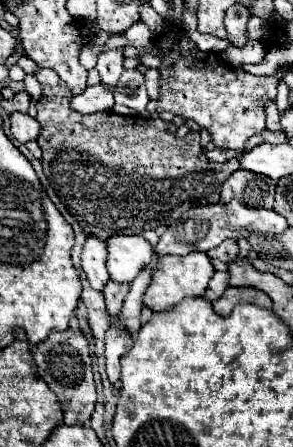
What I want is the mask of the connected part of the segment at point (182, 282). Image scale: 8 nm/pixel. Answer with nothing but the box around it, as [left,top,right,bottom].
[145,253,215,311]

